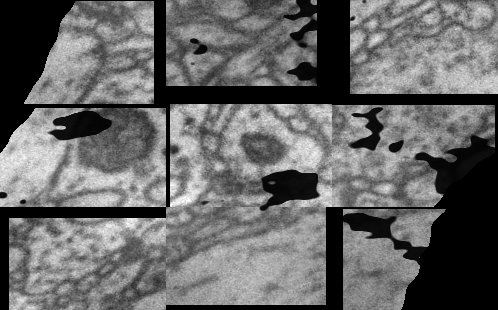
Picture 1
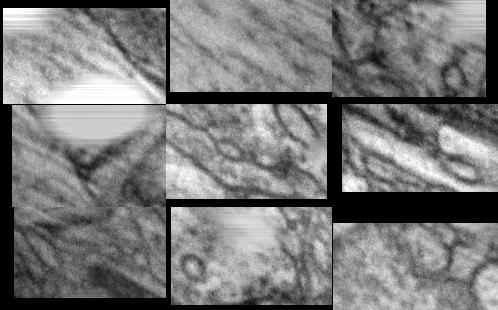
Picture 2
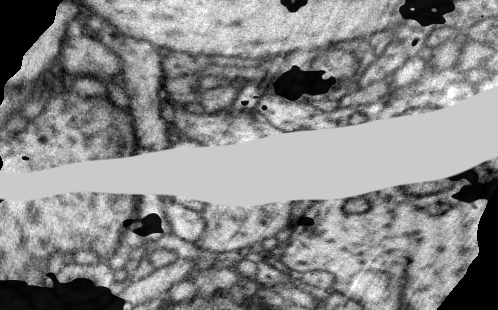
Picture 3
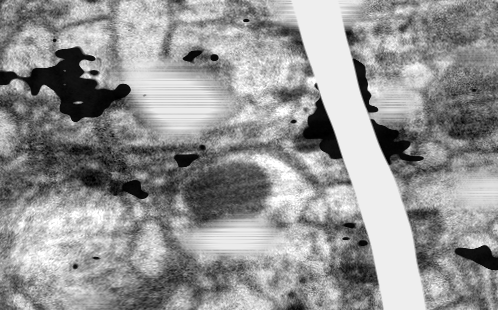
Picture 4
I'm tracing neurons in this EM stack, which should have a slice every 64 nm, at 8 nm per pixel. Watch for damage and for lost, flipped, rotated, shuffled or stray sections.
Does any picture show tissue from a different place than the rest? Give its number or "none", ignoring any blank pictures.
4

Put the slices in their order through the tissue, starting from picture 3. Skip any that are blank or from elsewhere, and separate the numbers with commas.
3, 2, 1

